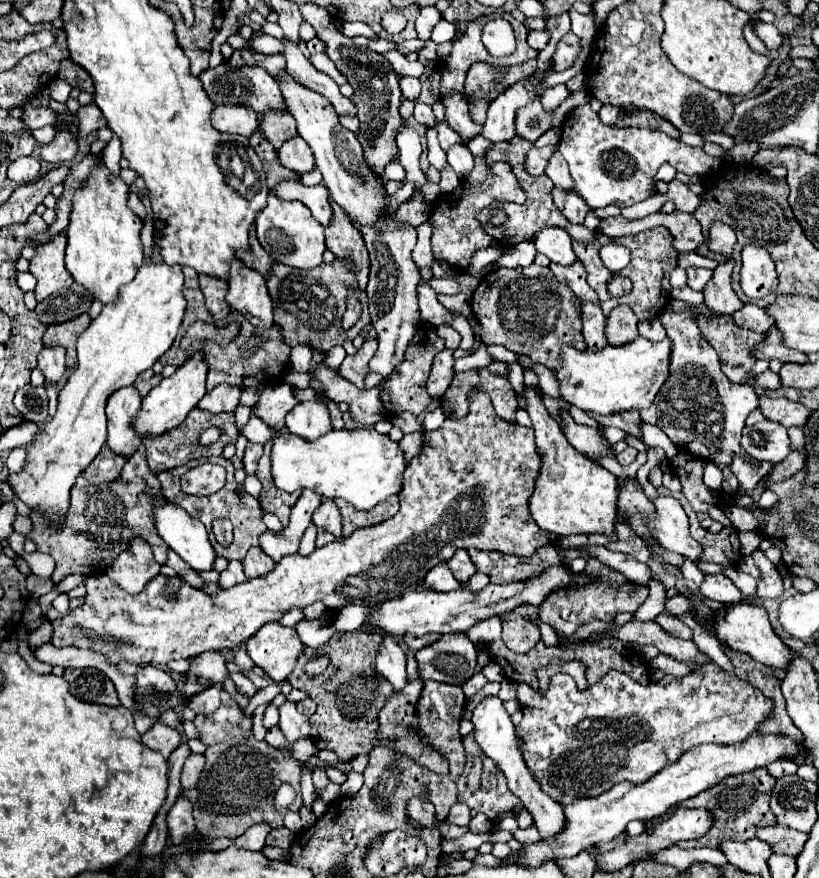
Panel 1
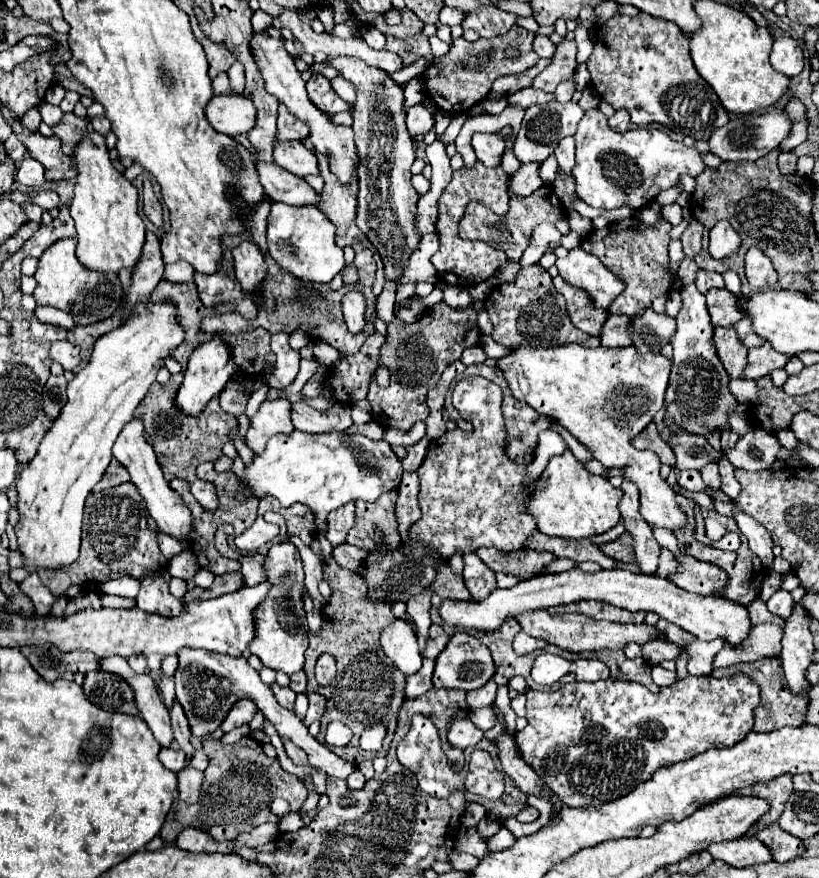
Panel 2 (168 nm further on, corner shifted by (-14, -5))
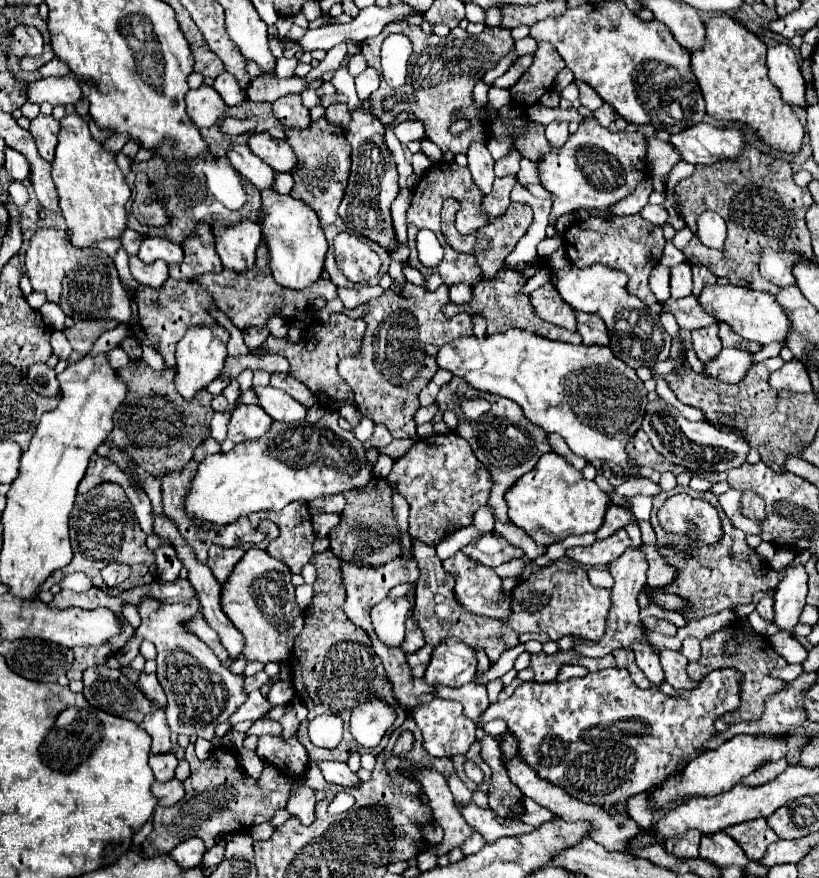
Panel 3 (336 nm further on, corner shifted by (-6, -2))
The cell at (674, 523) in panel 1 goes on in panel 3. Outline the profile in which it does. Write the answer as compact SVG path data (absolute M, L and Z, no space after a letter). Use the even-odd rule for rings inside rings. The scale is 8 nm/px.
M511 328L505 334L463 338L445 344L437 354L439 368L463 376L473 388L517 402L525 416L545 432L557 432L587 462L603 460L633 468L625 444L641 428L647 388L637 372L613 356L607 346L573 346Z

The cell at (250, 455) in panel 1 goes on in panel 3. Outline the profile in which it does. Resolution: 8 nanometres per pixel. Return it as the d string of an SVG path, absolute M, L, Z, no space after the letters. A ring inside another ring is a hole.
M239 406L233 410L229 420L229 434L227 438L235 444L249 442L261 438L269 432L273 418L261 406Z

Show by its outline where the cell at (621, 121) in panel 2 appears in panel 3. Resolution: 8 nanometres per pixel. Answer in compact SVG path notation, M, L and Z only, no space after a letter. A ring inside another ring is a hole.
M603 104L603 106L601 106L599 110L595 110L593 114L595 114L595 118L597 118L605 128L609 128L611 124L615 124L615 122L621 118L621 116L615 112L615 108L611 108L609 104Z

